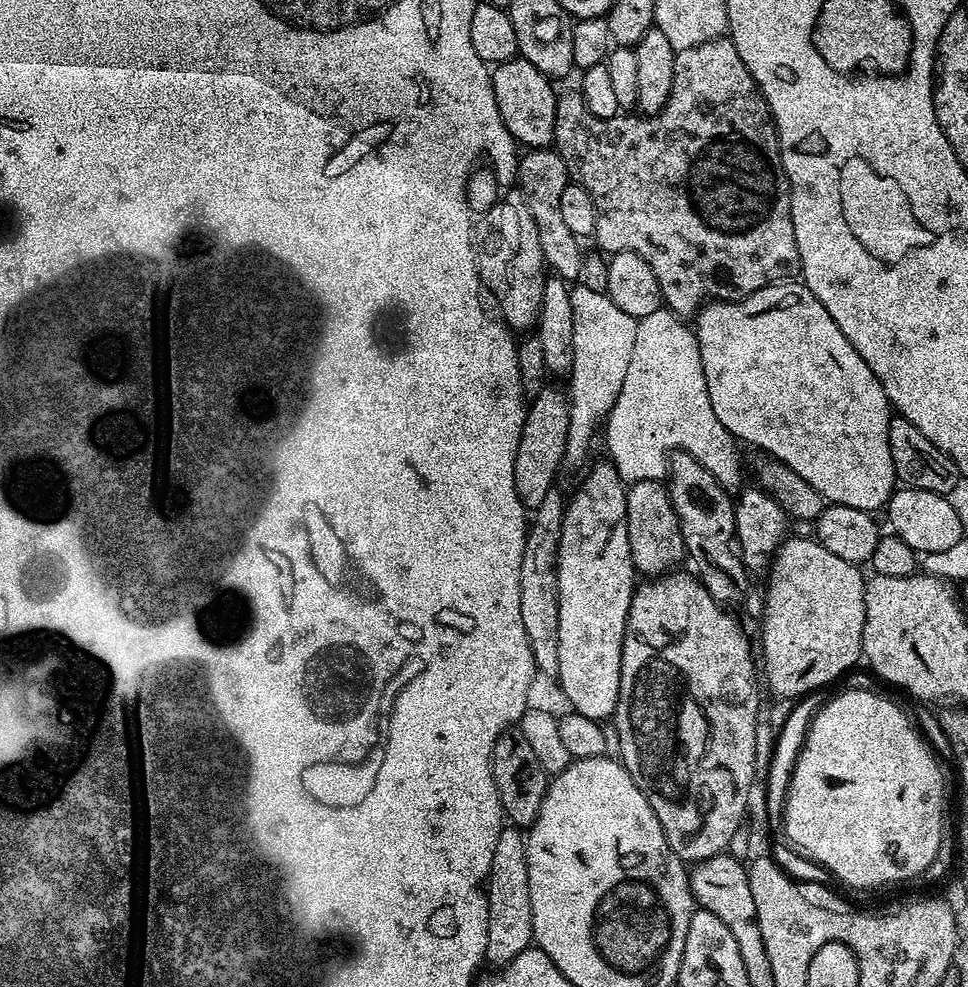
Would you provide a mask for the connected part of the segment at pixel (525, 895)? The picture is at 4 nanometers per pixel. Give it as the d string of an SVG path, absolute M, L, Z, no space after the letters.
M514 826L501 829L485 883L487 898L487 954L485 961L494 968L501 968L518 954L531 947L533 934L533 911L530 901L529 867L526 863L525 835Z

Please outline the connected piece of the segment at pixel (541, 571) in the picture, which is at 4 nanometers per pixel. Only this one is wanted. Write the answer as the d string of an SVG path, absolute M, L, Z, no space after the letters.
M554 486L546 492L542 503L533 509L526 548L523 550L521 573L519 574L519 605L523 629L535 660L536 669L542 675L559 675L558 670L558 596L557 596L557 552L561 542L562 518L566 503Z

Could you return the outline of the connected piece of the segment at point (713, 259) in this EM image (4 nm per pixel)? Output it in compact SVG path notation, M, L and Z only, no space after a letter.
M721 38L702 42L702 46L690 46L690 50L676 53L674 58L674 86L670 90L668 105L655 116L643 114L621 114L610 118L598 118L590 114L586 102L579 91L572 90L559 97L556 102L554 118L554 148L566 162L569 173L575 183L581 184L594 198L596 207L595 246L601 253L633 252L642 258L654 270L654 278L658 278L658 286L663 303L674 315L681 318L695 317L705 301L742 300L765 288L767 284L779 284L791 281L800 276L800 255L798 242L794 238L794 222L792 221L792 187L788 184L788 175L784 173L780 157L780 135L776 132L776 122L760 87L754 82L750 70L738 58L738 50L731 39Z

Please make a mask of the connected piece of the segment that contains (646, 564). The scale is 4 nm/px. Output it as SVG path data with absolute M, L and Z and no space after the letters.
M642 480L629 483L626 491L626 530L637 573L644 578L655 578L673 571L679 565L676 563L685 559L686 553L678 514L674 514L667 487L660 480Z

